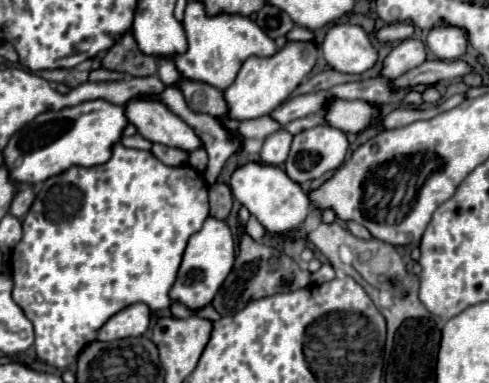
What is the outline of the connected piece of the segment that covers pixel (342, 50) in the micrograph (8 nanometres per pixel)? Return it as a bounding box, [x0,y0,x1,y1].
[320,24,378,74]

